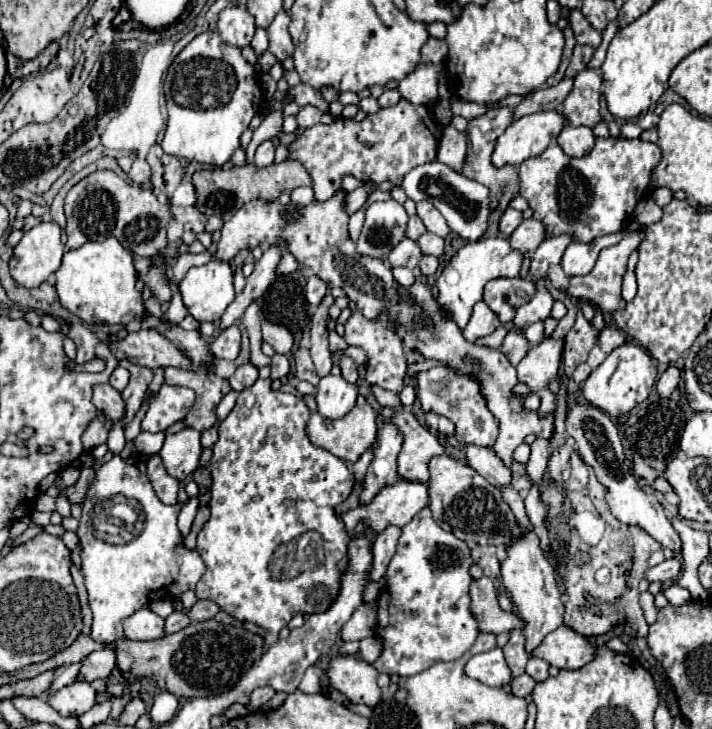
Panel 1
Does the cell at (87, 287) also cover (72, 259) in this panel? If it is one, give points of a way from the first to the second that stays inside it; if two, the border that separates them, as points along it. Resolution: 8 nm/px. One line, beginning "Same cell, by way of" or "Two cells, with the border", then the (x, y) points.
Same cell, by way of (86, 273)

